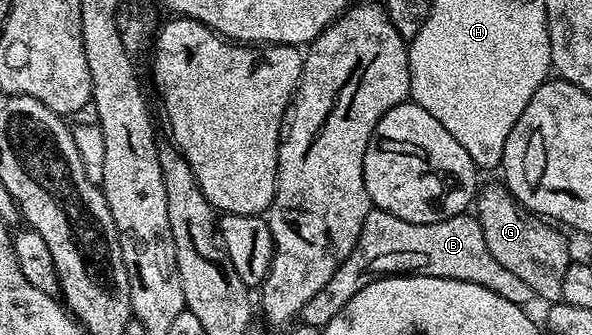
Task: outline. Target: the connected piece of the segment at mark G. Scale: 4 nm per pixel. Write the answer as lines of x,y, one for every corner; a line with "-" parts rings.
501,181
480,188
475,199
475,217
483,229
483,241
487,241
487,249
491,249
491,257
495,257
503,269
511,269
519,281
527,281
538,300
546,299
549,305
562,302
563,277
571,261
564,230
527,210

